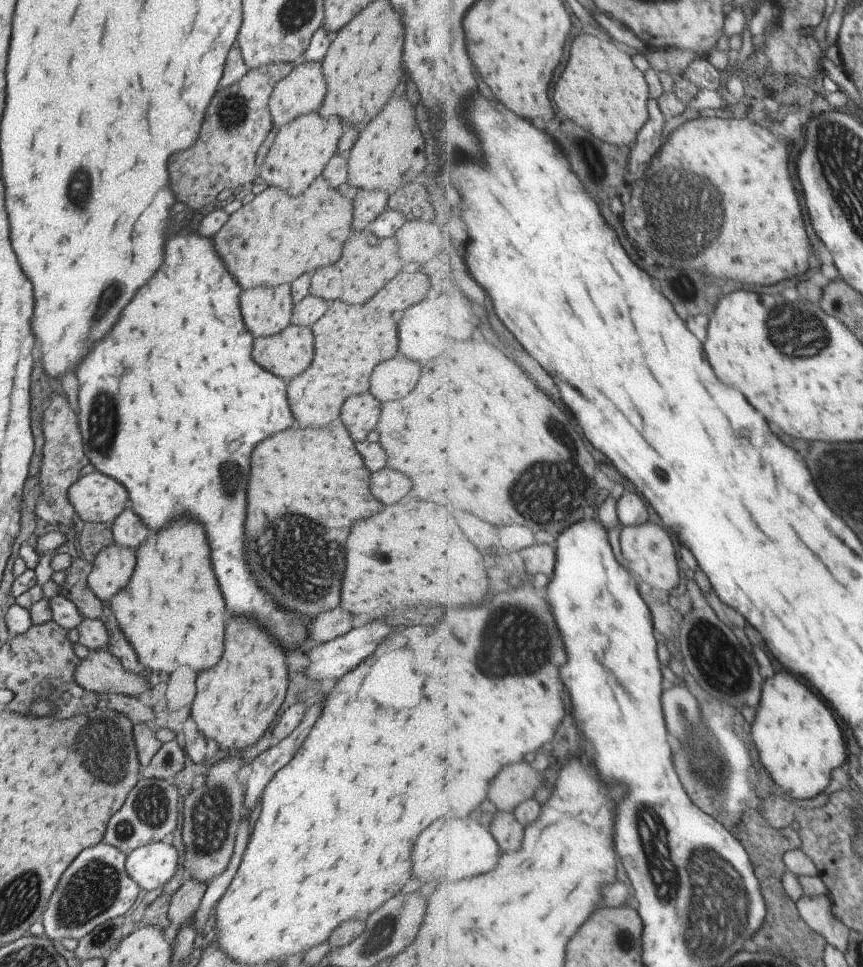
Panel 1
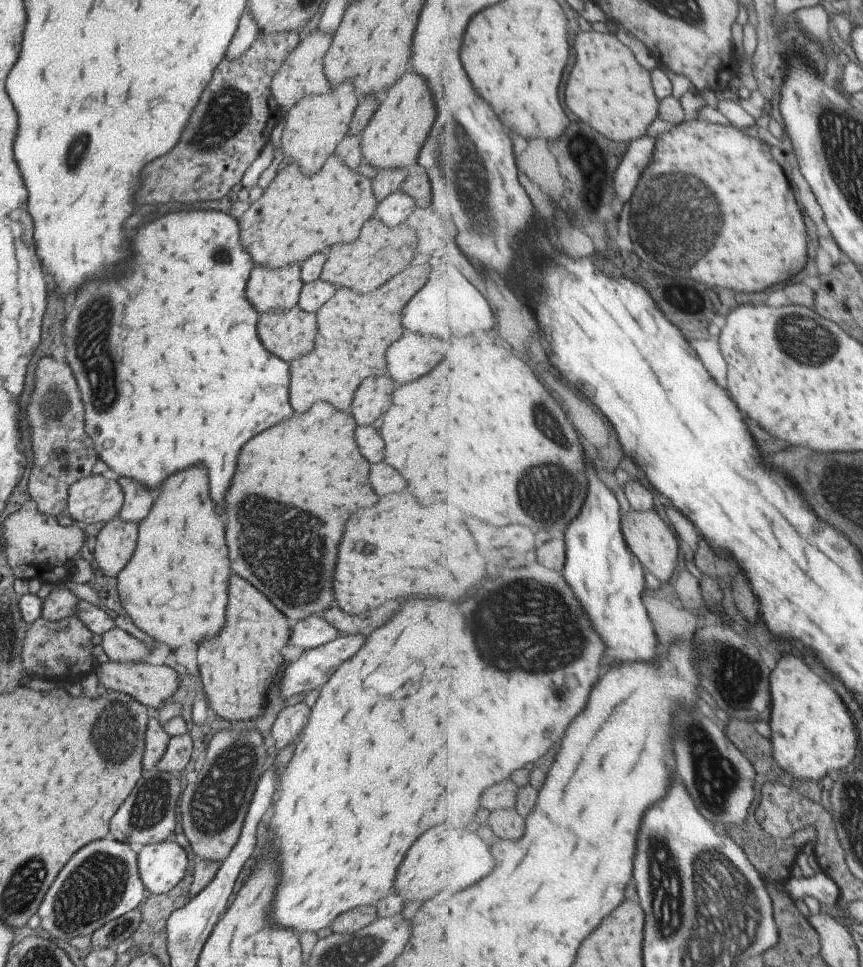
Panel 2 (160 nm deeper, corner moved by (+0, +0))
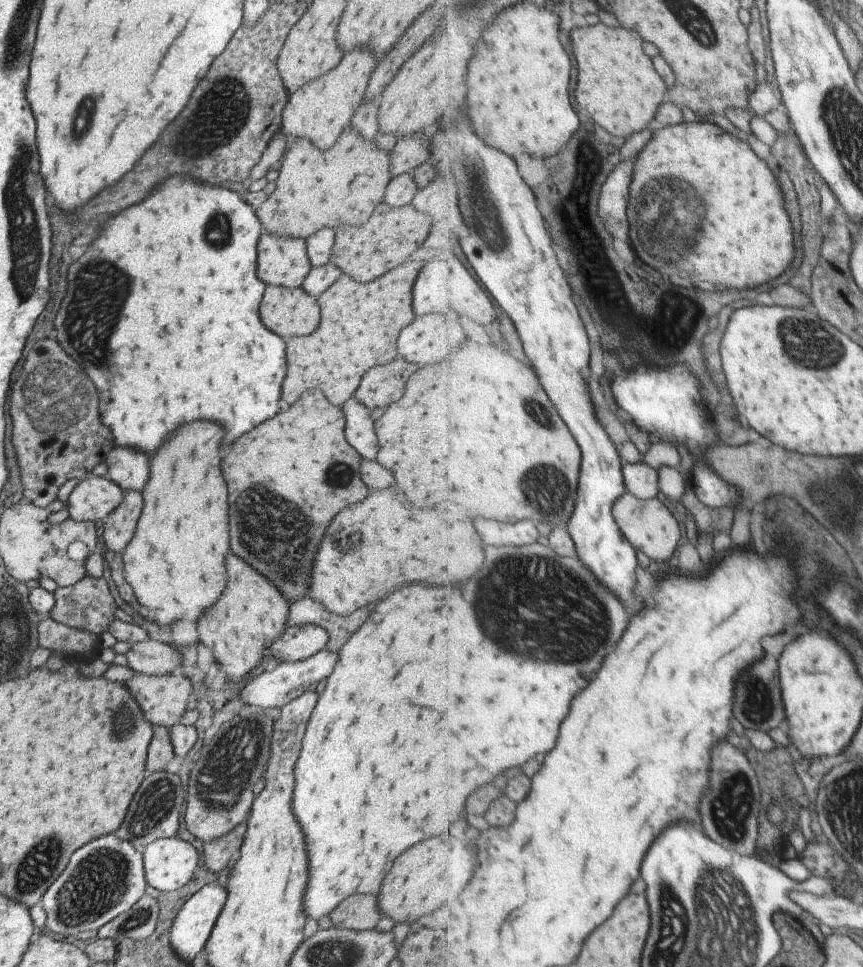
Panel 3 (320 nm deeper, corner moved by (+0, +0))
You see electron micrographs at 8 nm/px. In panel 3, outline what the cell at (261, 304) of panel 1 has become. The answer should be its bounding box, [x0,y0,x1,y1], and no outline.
[256,233,309,286]

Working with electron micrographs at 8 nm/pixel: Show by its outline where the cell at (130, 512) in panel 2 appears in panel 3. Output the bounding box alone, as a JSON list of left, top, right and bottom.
[105,447,147,490]

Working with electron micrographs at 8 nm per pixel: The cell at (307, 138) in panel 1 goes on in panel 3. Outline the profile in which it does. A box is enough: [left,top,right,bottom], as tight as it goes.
[279,46,375,150]

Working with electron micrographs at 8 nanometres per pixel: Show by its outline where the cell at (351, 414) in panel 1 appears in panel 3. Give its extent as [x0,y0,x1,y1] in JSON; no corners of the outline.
[355,358,417,408]

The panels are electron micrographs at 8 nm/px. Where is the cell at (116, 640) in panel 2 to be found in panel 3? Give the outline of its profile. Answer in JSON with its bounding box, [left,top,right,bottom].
[124,639,185,676]

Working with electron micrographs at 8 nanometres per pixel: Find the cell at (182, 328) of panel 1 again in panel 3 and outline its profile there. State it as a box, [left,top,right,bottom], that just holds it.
[55,174,285,452]

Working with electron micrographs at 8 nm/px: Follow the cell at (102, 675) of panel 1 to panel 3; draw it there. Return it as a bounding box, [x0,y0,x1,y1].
[124,671,192,730]

